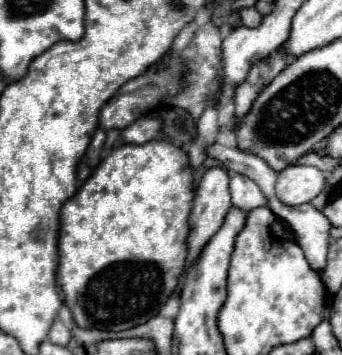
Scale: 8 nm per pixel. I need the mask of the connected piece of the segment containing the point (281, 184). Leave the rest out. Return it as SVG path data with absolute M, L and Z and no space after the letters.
M290 164L278 174L276 194L288 206L300 206L312 202L326 184L326 174L314 166Z

